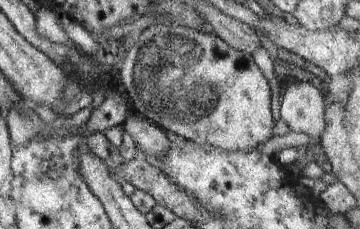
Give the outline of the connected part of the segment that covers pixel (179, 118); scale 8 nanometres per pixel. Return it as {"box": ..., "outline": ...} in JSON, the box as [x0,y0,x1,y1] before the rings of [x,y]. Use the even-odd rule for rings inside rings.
{"box":[119,22,275,152],"outline":[[[164,22],[150,25],[127,48],[119,66],[120,80],[134,111],[164,131],[184,136],[184,140],[223,151],[242,152],[255,150],[258,144],[268,141],[273,135],[275,122],[270,109],[272,94],[268,80],[250,53],[232,48],[215,32]]]}

